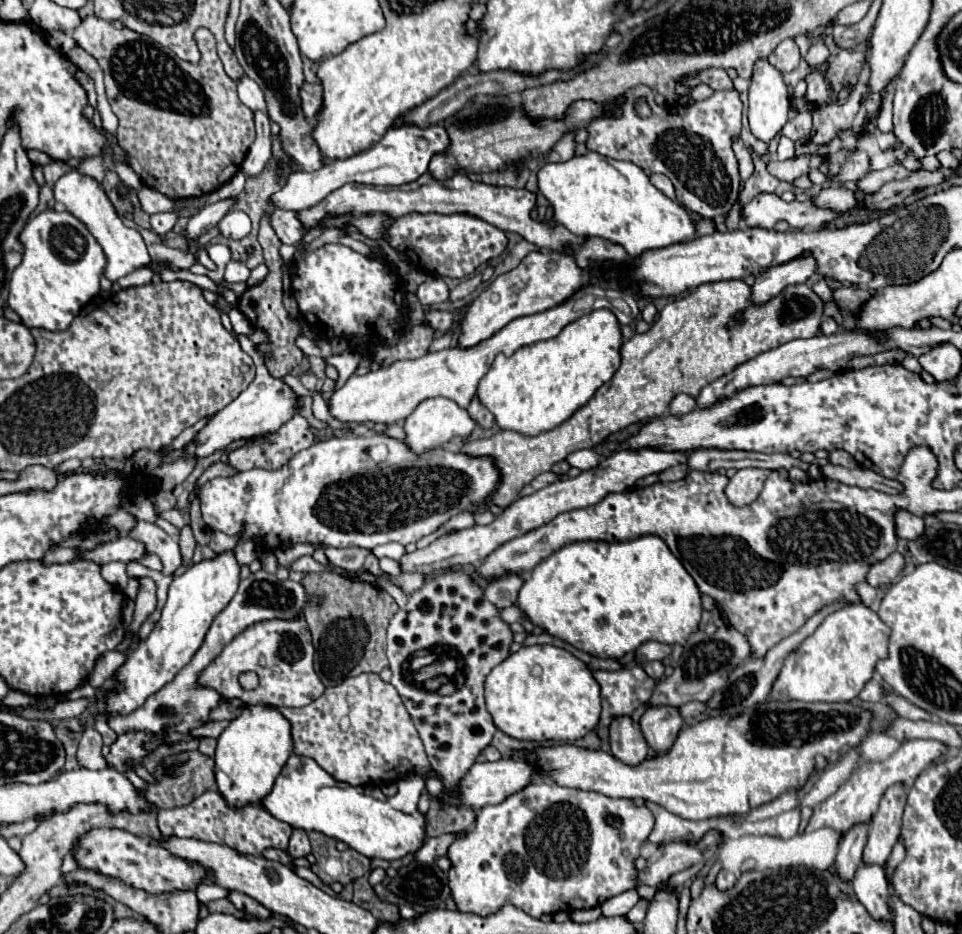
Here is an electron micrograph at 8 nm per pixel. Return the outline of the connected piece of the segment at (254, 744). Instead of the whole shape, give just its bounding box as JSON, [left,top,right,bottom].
[214,705,292,809]

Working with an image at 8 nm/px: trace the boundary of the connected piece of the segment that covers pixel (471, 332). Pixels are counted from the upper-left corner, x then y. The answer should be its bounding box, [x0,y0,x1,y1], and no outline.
[458,253,598,349]

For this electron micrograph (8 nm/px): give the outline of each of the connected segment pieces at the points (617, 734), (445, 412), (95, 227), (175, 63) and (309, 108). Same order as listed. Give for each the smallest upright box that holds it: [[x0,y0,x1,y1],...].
[[610,717,648,767],[402,397,476,455],[54,171,152,283],[72,15,256,199],[300,83,322,121]]

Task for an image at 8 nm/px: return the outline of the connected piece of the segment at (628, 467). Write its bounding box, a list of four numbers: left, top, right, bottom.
[398,451,686,575]

